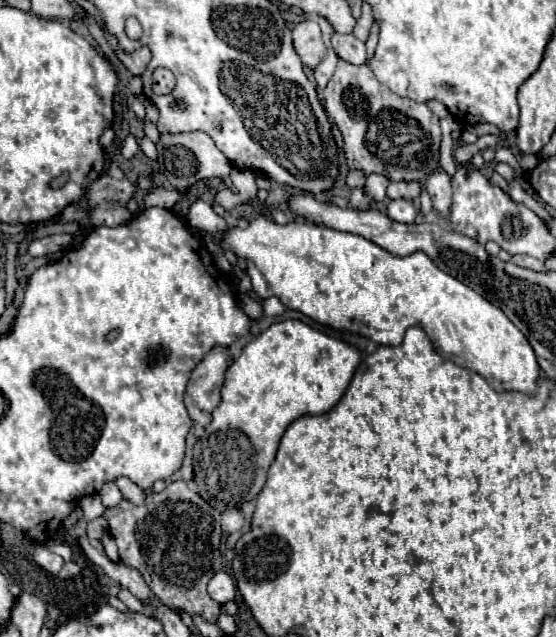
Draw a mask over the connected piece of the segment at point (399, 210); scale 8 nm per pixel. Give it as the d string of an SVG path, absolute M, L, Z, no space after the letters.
M392 200L388 204L388 218L396 220L396 222L402 222L402 224L412 224L414 218L416 218L416 208L412 202L408 200Z

